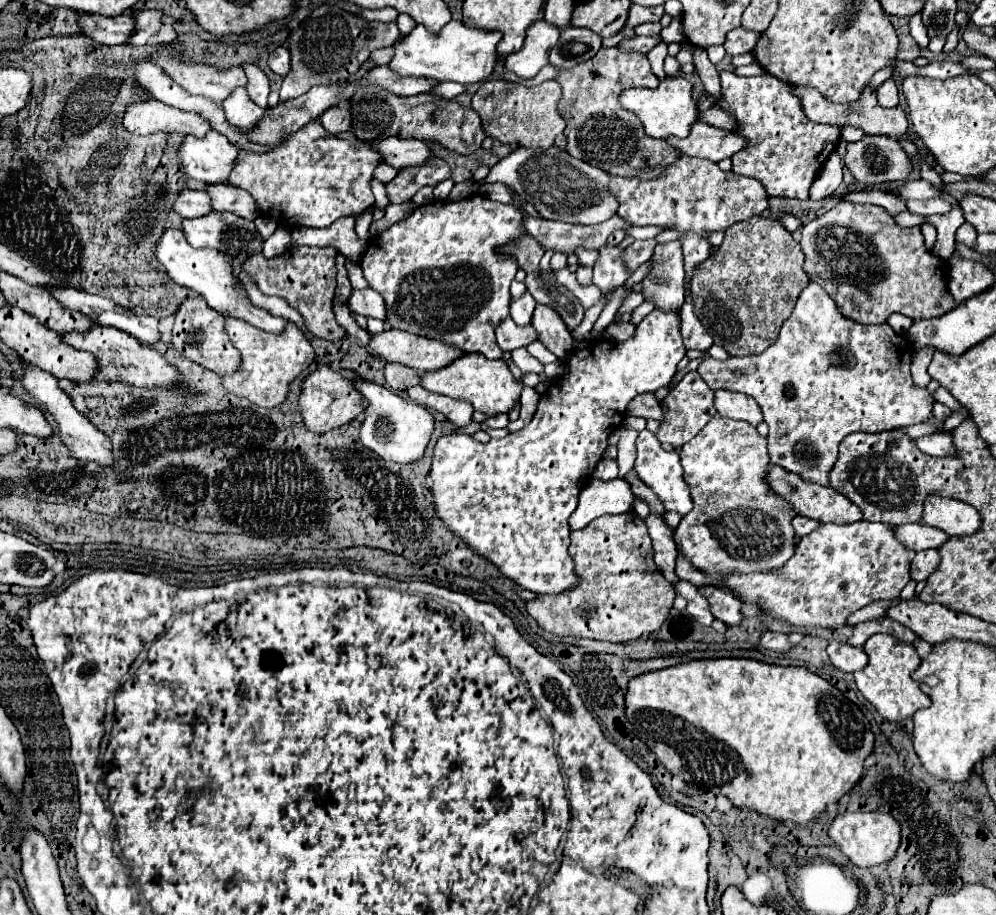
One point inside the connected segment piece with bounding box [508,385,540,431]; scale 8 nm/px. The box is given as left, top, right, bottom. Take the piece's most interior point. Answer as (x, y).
(529, 398)

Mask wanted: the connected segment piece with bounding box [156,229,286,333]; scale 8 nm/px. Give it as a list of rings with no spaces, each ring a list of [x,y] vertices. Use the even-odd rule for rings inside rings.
[[[164,229],[164,233],[156,241],[156,257],[164,265],[168,277],[174,283],[198,291],[202,297],[206,297],[206,301],[212,309],[216,309],[220,313],[228,313],[228,315],[238,317],[238,319],[244,319],[244,321],[248,321],[254,327],[260,327],[264,331],[282,333],[286,319],[274,317],[274,315],[254,307],[250,303],[250,299],[246,297],[246,293],[238,293],[234,289],[234,273],[230,267],[230,259],[224,253],[218,253],[214,249],[194,249],[186,243],[186,237],[180,229]]]

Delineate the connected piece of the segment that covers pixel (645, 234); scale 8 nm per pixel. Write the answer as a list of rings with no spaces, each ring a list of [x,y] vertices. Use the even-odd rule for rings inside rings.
[[[630,227],[630,229],[626,229],[626,235],[632,239],[652,239],[660,231],[664,231],[664,229],[662,227]]]

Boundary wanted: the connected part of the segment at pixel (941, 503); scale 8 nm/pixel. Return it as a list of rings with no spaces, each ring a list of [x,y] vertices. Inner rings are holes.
[[[928,495],[928,501],[924,501],[922,523],[942,529],[948,535],[970,535],[980,529],[980,515],[964,501]]]

